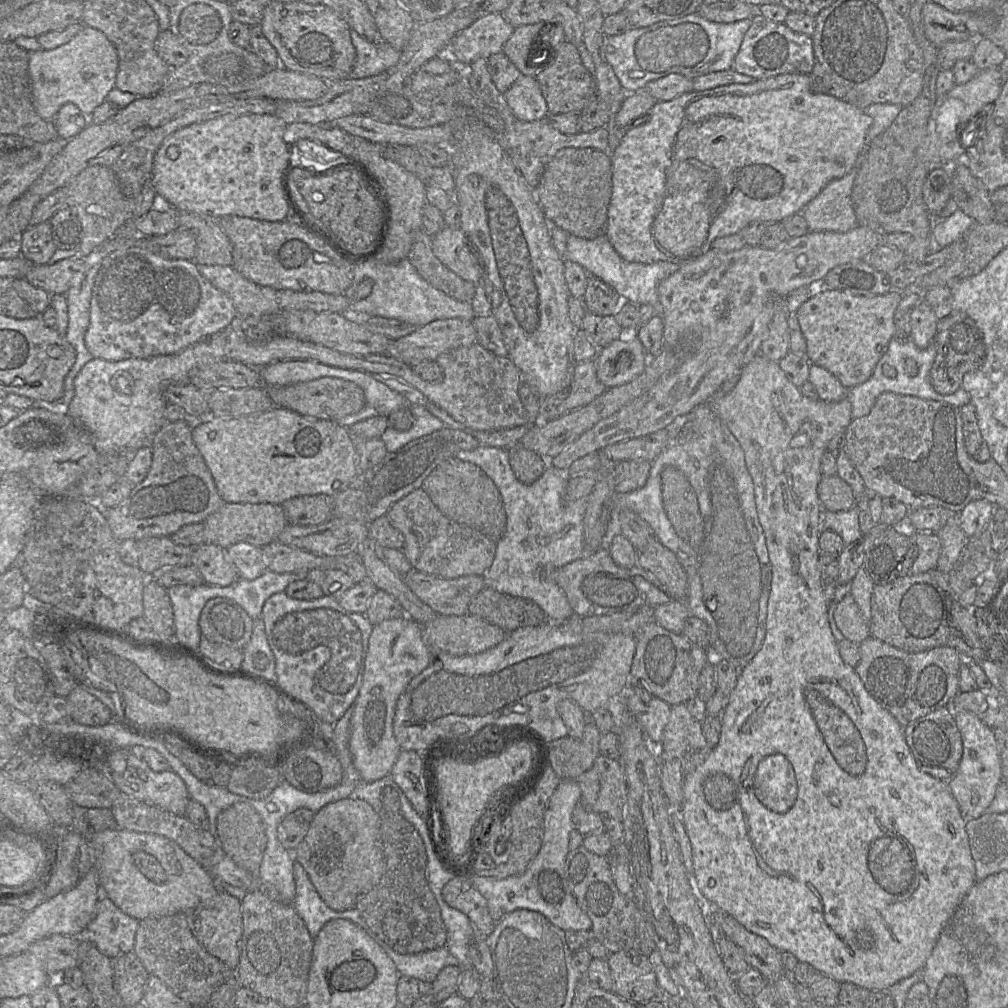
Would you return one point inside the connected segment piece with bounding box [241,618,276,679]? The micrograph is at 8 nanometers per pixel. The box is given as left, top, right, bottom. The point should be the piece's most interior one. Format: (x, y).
(258, 658)

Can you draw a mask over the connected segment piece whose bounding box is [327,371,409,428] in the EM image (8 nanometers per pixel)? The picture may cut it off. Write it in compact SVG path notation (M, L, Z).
M336 371L336 374L327 374L327 377L351 381L357 384L365 394L366 404L362 410L336 421L343 427L349 428L358 421L374 416L388 417L391 413L409 405L404 396L361 371L357 373Z

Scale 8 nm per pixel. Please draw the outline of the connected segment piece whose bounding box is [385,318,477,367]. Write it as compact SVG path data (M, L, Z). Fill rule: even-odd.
M442 319L417 328L409 335L390 340L385 355L398 359L412 367L422 361L435 361L444 352L467 347L474 343L477 343L476 332L471 320Z

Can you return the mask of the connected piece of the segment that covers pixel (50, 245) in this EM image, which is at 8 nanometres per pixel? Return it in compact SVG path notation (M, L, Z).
M49 221L29 226L19 235L19 241L20 255L35 265L46 264L57 248Z

